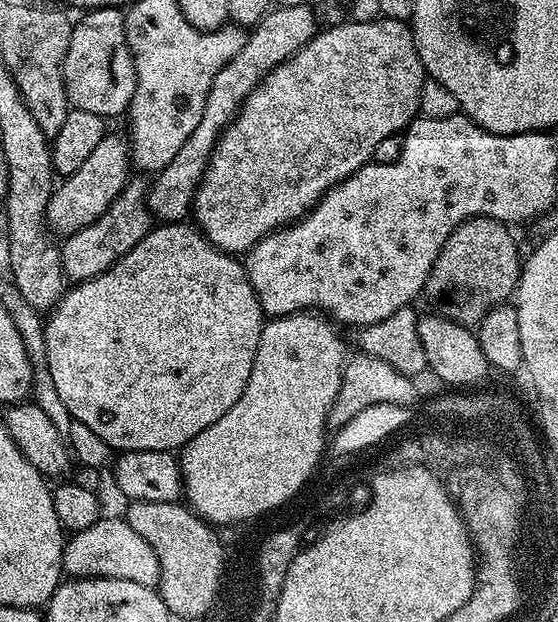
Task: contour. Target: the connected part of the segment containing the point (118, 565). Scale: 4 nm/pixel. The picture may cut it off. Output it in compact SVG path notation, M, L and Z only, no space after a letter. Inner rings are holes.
M121 517L99 518L92 528L73 531L62 547L62 569L71 579L76 578L123 578L151 588L158 584L156 552Z

